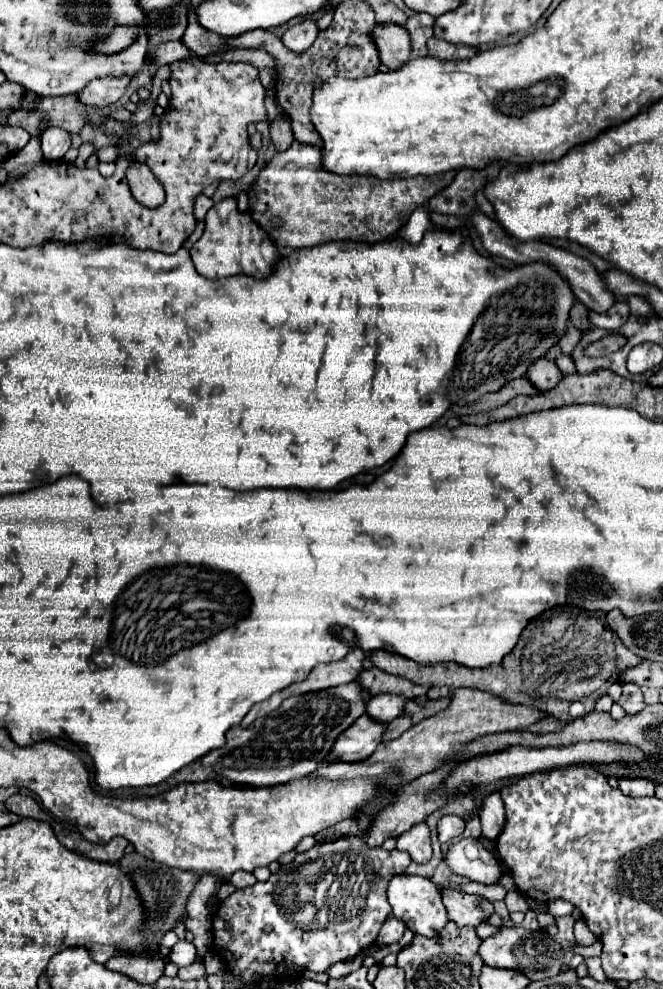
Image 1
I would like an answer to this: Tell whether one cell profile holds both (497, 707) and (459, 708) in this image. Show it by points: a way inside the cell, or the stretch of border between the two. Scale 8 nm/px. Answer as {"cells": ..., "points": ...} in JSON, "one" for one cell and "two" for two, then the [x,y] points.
{"cells":"one","points":[[465,706]]}

